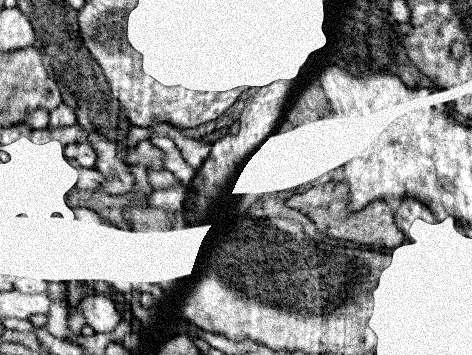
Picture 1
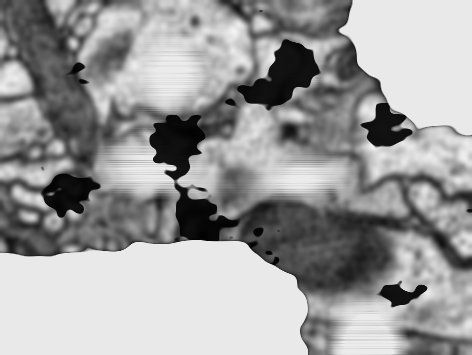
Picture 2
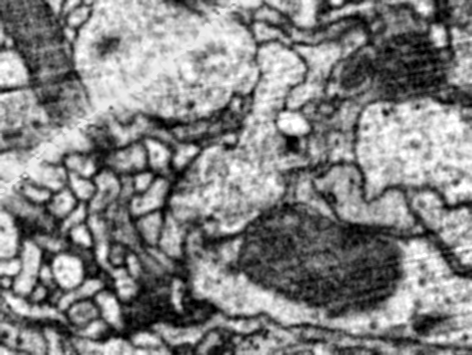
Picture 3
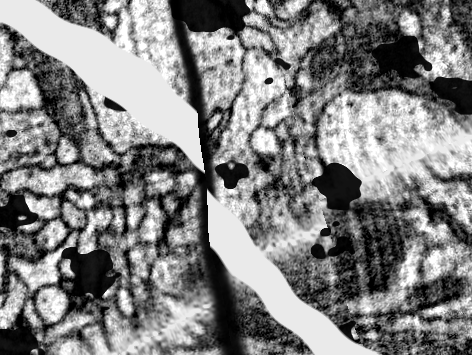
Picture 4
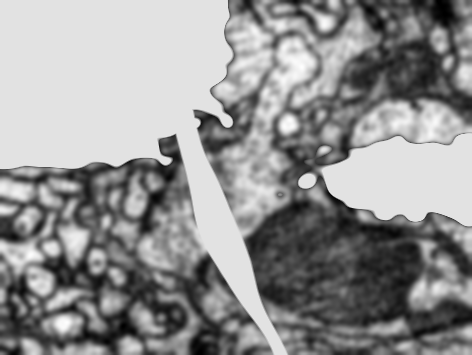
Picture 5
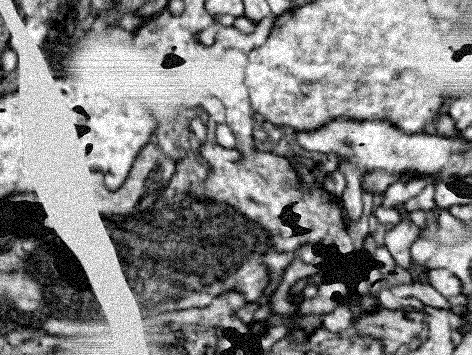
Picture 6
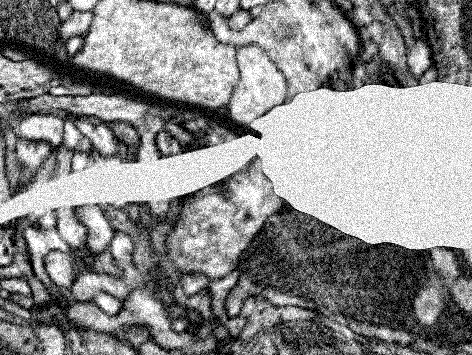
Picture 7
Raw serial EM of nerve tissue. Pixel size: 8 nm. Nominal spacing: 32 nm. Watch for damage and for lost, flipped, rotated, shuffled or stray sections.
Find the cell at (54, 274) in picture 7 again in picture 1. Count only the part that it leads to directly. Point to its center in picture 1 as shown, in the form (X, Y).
(102, 315)

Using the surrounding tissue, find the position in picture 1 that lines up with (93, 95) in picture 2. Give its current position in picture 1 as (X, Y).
(103, 63)

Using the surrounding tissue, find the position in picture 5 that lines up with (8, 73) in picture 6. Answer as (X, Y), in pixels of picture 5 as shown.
(446, 76)

